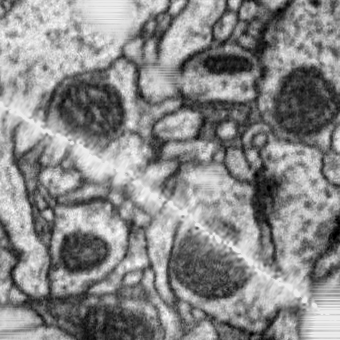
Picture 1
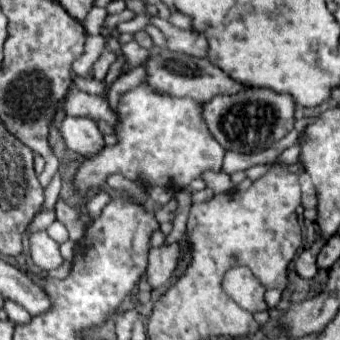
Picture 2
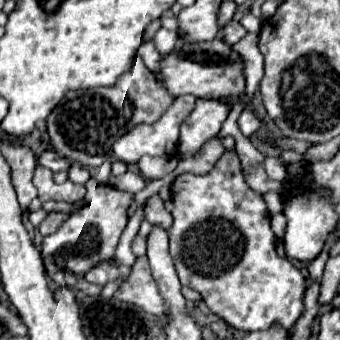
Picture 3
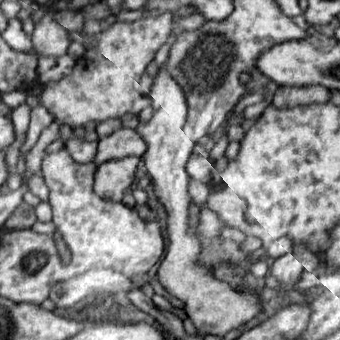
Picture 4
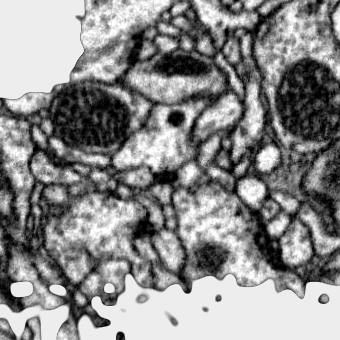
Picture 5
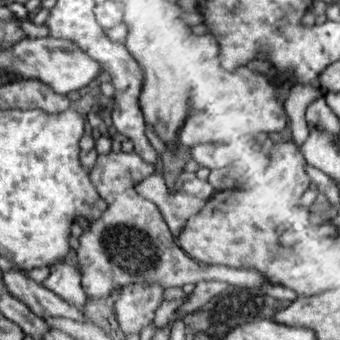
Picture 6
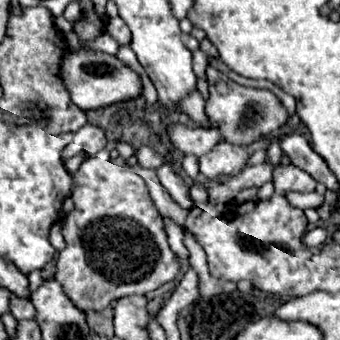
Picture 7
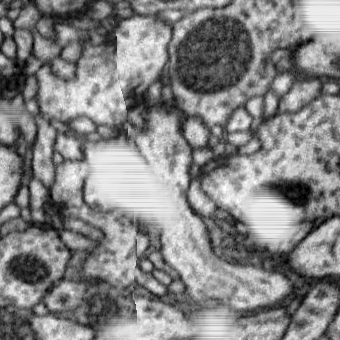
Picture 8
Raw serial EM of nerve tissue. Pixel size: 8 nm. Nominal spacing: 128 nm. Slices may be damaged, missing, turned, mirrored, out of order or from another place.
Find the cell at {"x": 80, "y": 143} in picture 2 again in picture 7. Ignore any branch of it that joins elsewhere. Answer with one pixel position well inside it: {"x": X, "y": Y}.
{"x": 115, "y": 247}

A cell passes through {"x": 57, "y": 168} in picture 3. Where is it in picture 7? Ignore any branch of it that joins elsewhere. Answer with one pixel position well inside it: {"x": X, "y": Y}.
{"x": 294, "y": 147}

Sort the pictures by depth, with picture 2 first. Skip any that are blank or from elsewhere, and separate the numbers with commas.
2, 5, 3, 1, 7, 6, 4, 8

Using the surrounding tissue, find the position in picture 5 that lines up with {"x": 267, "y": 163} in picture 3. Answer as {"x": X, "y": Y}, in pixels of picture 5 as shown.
{"x": 264, "y": 173}

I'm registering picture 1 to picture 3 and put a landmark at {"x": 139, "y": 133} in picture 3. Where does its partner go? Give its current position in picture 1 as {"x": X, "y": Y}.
{"x": 130, "y": 139}

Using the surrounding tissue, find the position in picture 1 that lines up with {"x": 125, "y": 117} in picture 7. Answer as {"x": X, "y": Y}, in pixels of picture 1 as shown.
{"x": 220, "y": 107}

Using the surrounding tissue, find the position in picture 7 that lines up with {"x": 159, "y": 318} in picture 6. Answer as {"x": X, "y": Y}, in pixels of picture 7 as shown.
{"x": 150, "y": 317}

